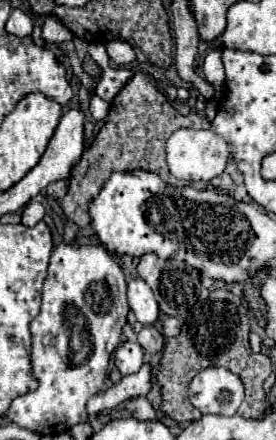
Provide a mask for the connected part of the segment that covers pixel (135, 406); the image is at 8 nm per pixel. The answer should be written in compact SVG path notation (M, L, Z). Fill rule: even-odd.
M134 397L134 399L128 399L126 401L126 409L130 411L130 415L134 419L140 419L140 421L148 421L148 419L154 419L156 413L152 409L152 405L148 403L146 397Z

